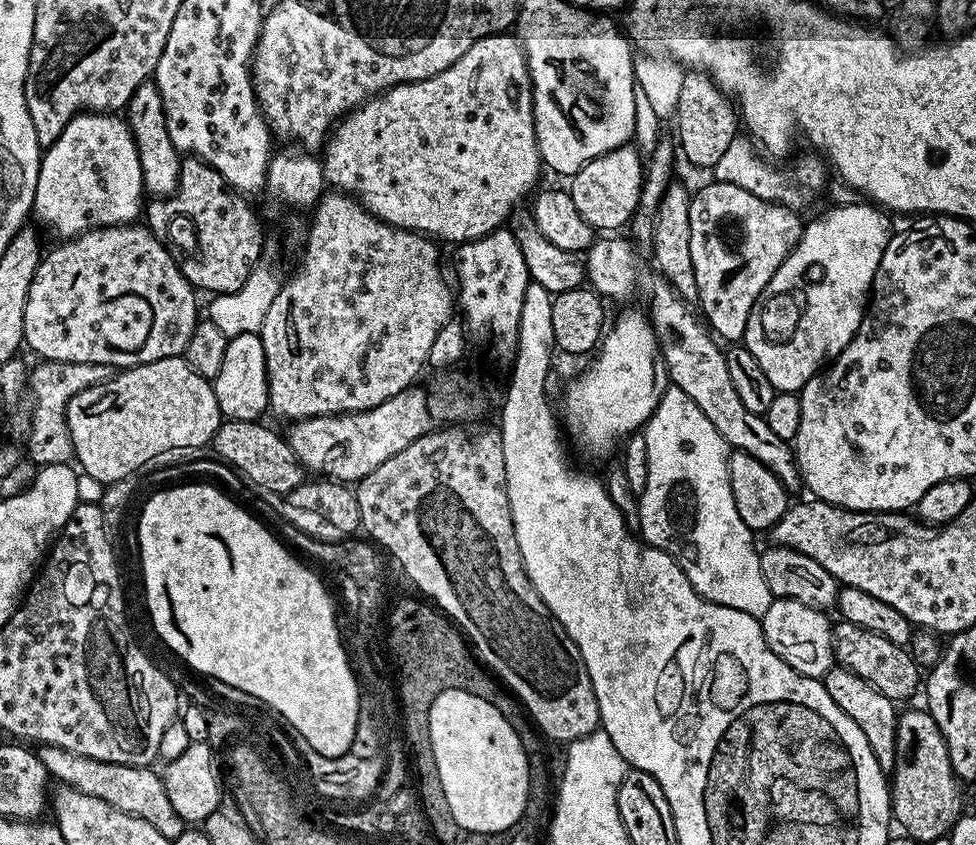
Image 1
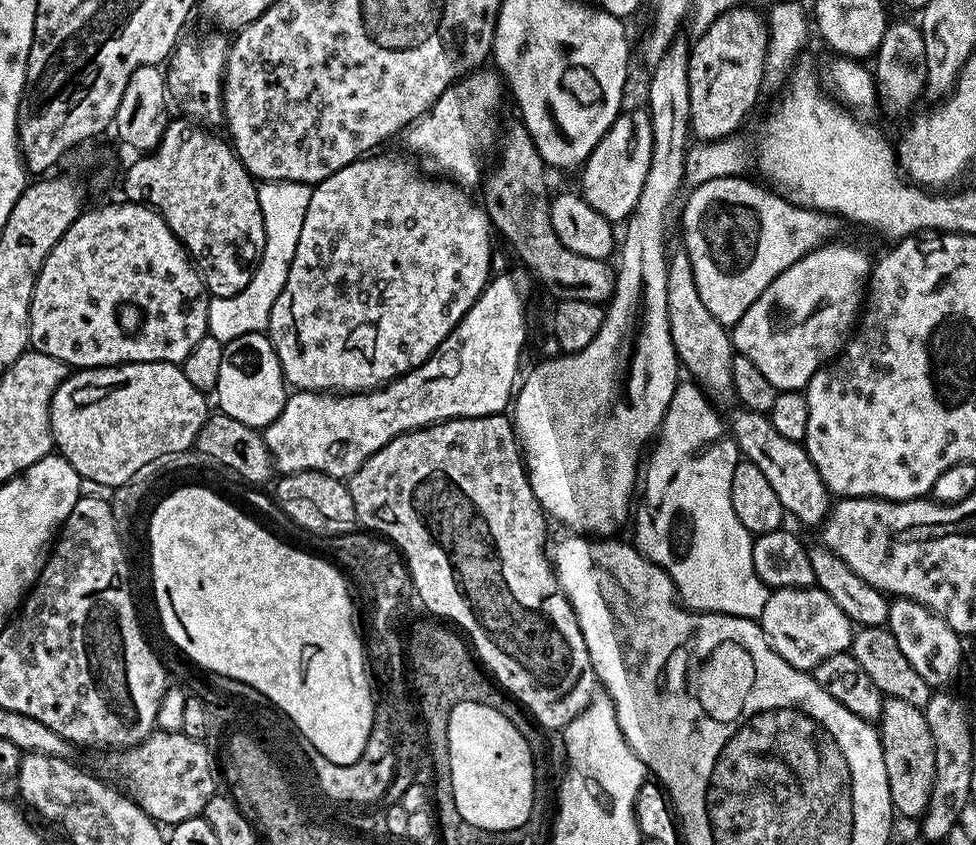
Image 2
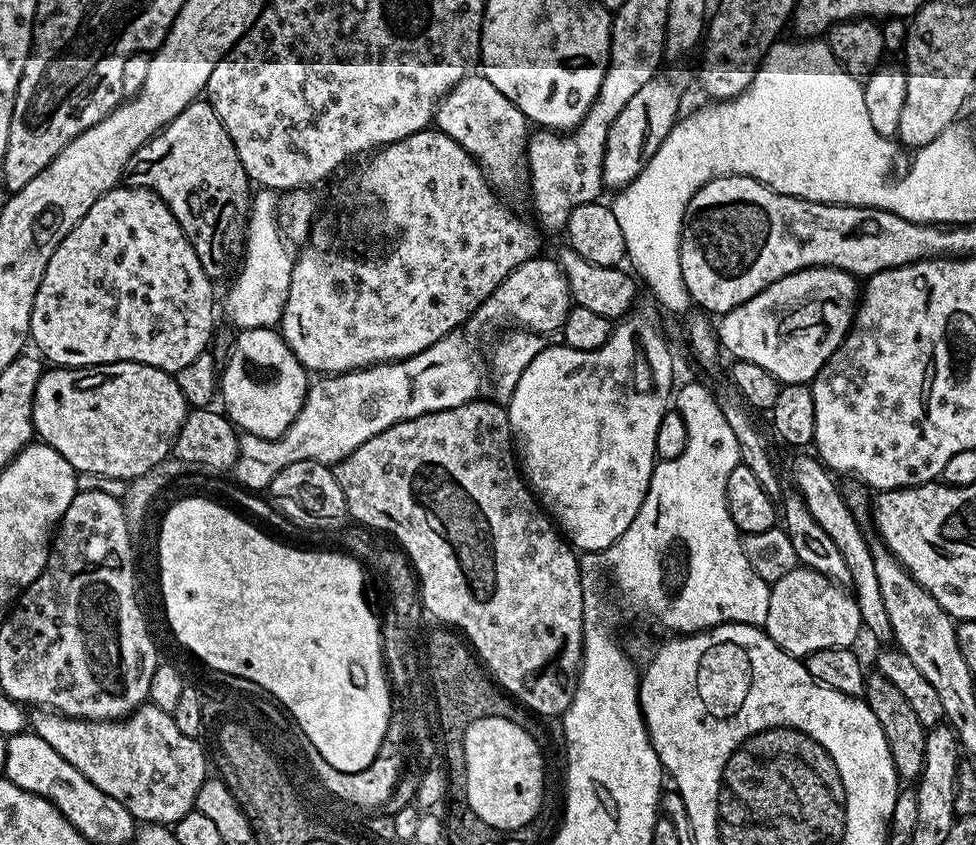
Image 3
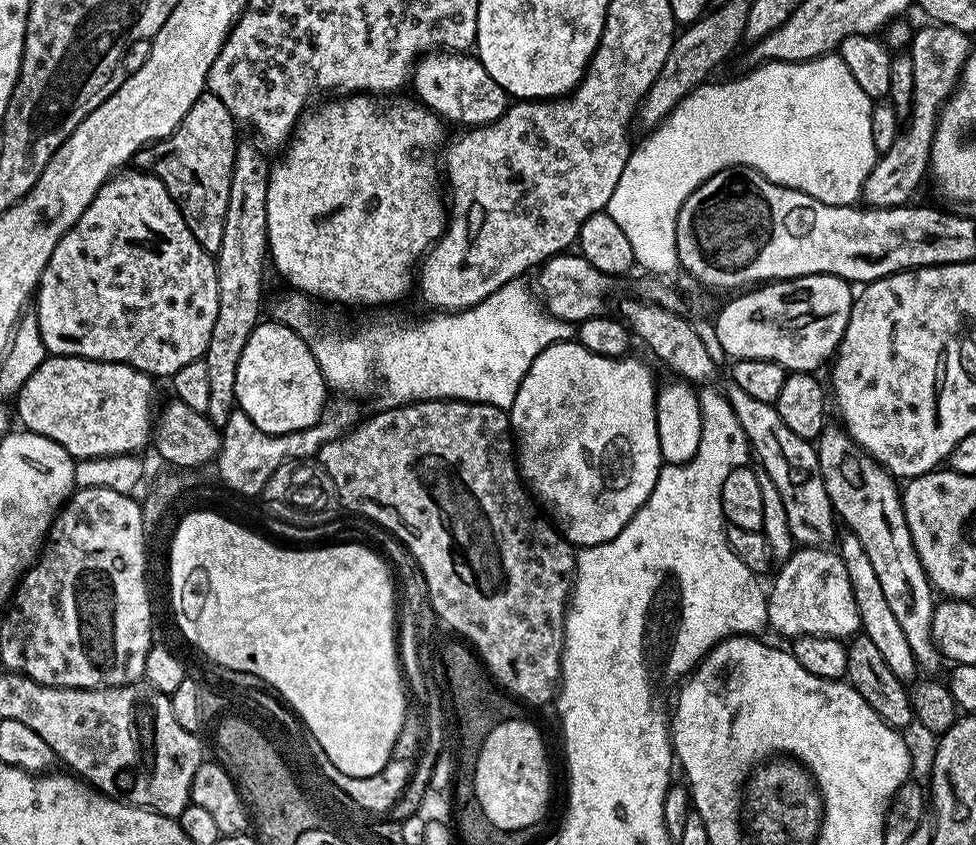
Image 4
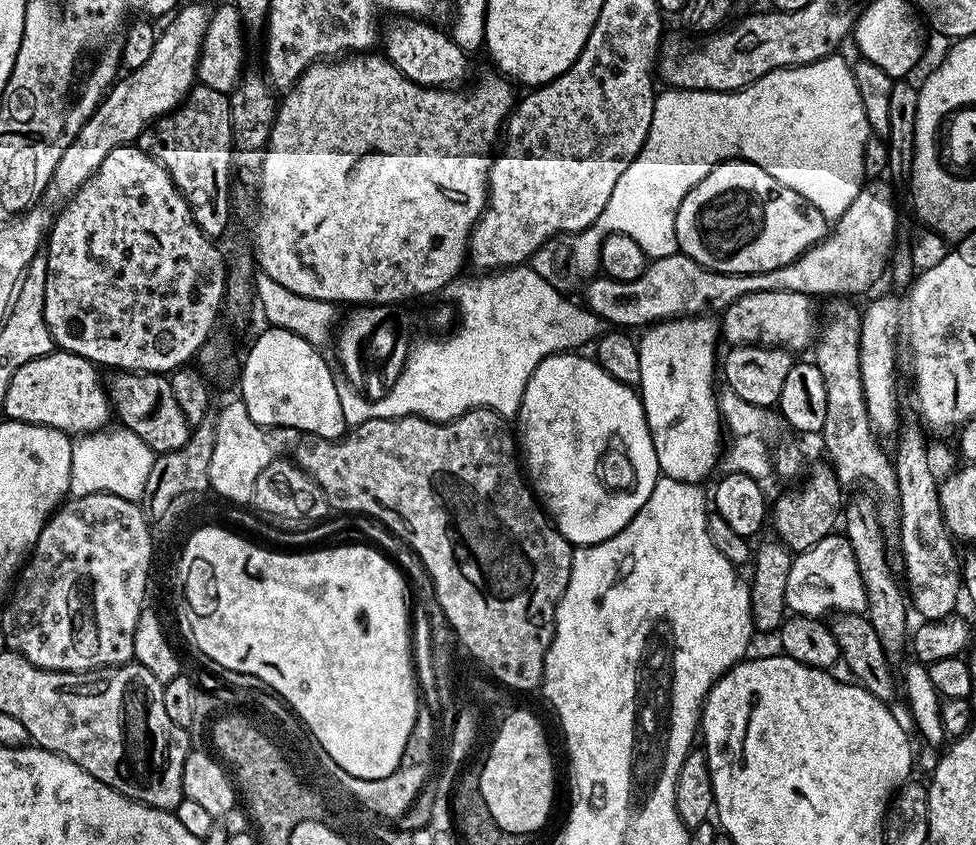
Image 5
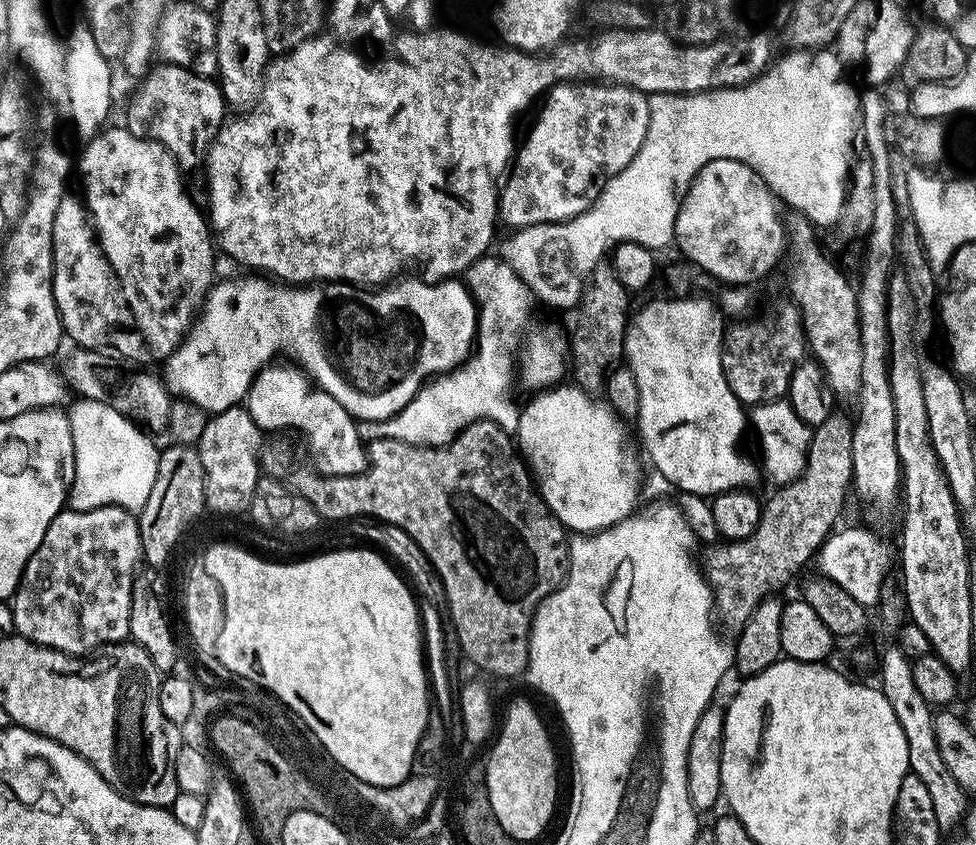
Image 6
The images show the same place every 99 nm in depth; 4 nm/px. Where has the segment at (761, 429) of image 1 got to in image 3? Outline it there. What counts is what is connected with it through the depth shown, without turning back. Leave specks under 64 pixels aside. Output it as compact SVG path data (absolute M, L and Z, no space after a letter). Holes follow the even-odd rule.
M796 454L792 460L792 480L795 491L806 502L806 510L814 514L814 522L828 534L844 557L851 574L851 589L856 598L856 605L863 627L880 642L889 643L892 640L892 627L887 617L886 606L883 605L882 592L878 585L878 574L875 573L872 547L867 541L861 528L861 521L850 510L850 506L844 500L842 488L836 485L837 477L829 472L815 455Z

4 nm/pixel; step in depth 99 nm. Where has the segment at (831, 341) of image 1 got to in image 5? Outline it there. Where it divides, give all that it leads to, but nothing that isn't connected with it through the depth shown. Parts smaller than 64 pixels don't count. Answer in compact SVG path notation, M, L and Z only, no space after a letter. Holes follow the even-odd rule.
M755 292L754 294L746 294L742 298L738 298L733 302L731 306L727 308L725 312L722 314L722 336L724 336L729 341L727 342L732 346L739 346L742 344L758 344L765 348L786 348L789 352L793 354L799 354L803 348L811 349L813 347L814 341L818 335L818 308L816 312L816 308L814 305L813 297L807 296L806 294L798 294L797 292Z

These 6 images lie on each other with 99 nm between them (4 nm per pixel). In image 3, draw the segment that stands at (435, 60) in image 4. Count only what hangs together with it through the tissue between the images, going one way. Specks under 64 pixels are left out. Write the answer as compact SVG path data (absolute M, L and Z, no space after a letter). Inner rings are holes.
M469 74L457 82L445 94L436 106L434 124L439 131L445 132L462 150L475 157L480 169L488 177L488 183L496 189L505 201L527 201L530 196L530 181L528 178L528 138L530 122L482 74Z

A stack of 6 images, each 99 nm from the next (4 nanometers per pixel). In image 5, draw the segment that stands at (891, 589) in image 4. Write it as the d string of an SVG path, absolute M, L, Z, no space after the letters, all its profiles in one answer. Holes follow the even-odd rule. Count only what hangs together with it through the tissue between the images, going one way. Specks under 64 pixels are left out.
M836 298L828 309L823 309L822 323L814 341L814 362L822 370L826 381L826 422L822 439L827 463L831 464L841 485L869 484L881 501L895 505L899 498L898 478L889 453L876 445L878 439L871 420L868 419L862 370L860 369L860 318L861 313L851 308L851 303Z

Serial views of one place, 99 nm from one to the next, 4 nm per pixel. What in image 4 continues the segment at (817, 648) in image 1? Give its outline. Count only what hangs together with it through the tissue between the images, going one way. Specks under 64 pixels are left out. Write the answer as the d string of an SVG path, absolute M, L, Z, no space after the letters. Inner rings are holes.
M797 547L787 561L779 565L780 573L776 576L772 588L767 593L768 623L771 631L781 632L787 638L798 636L834 636L852 638L861 631L858 606L855 604L854 590L851 589L850 577L843 565L839 551L827 547Z

